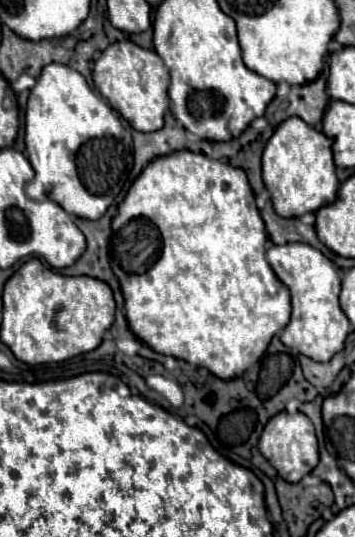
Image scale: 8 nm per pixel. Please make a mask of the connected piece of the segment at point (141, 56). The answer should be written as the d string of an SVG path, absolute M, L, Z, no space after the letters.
M131 40L109 44L95 62L93 82L111 108L115 108L135 130L155 132L163 128L163 118L169 108L169 74L155 50L145 50Z

